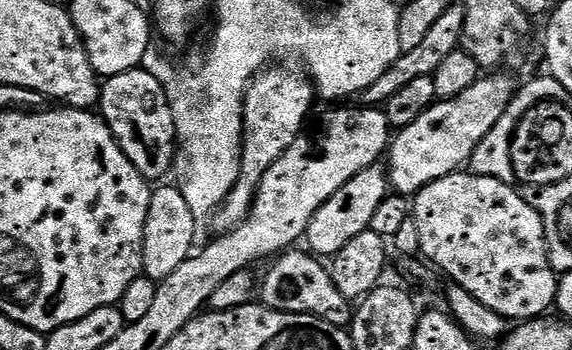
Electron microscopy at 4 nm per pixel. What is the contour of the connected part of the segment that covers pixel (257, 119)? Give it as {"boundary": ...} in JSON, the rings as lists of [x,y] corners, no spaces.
{"boundary":[[[270,67],[259,73],[246,90],[238,178],[225,203],[210,218],[210,227],[215,234],[230,233],[246,221],[268,167],[272,167],[272,163],[276,163],[276,159],[280,159],[282,153],[288,151],[294,138],[303,132],[302,124],[310,113],[310,104],[316,101],[313,84],[301,72],[289,73],[286,69],[274,68],[278,67]]]}

